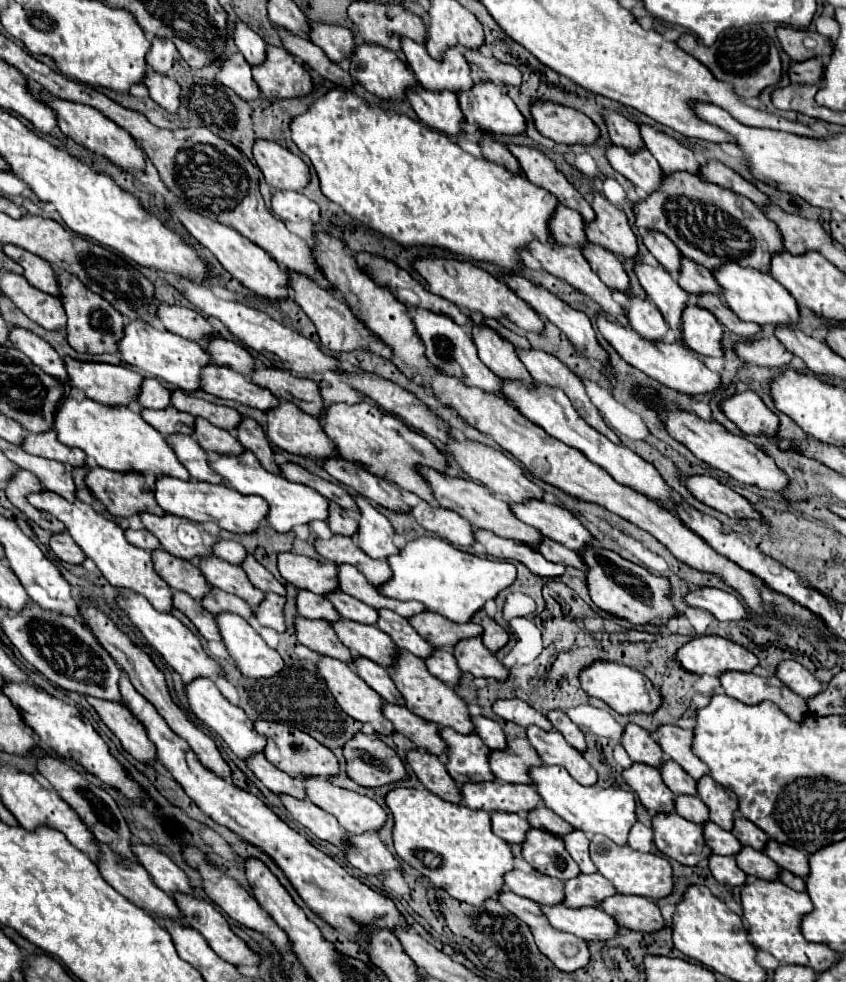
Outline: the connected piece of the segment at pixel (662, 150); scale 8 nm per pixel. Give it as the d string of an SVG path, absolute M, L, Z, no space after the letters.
M640 125L640 135L644 139L646 149L656 157L666 175L676 171L686 171L702 177L700 163L694 159L694 153L688 147L680 145L674 137L660 133L648 125Z

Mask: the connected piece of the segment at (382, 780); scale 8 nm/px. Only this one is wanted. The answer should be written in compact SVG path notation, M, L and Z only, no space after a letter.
M356 733L344 745L344 759L348 777L364 787L378 787L406 779L402 759L374 733Z

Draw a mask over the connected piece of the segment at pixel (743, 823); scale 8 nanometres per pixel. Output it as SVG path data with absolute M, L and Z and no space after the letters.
M742 815L734 817L732 833L742 845L750 845L754 849L762 849L768 841L766 833L762 833L762 829L758 829L752 821L746 821L746 817L742 817Z

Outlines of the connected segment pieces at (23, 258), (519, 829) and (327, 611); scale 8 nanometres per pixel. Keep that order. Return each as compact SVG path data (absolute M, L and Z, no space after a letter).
M2 245L2 251L8 253L10 259L14 259L24 269L24 279L34 285L40 291L46 291L50 295L58 295L58 283L54 279L52 267L40 259L38 255L26 253L26 249L18 249L16 245Z
M490 813L492 831L506 843L522 843L524 833L530 829L528 821L516 813Z
M298 589L296 593L296 609L298 609L298 615L308 619L324 619L324 621L340 619L340 615L332 607L332 603L326 601L326 597L304 589Z

